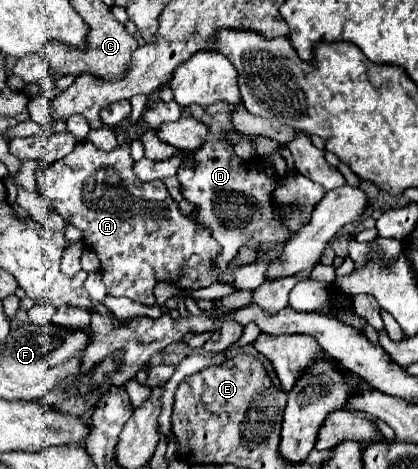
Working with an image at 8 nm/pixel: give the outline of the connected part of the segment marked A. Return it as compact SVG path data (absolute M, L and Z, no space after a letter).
M83 140L75 146L71 154L51 164L45 172L37 168L37 186L41 198L55 208L55 212L69 220L69 224L77 226L83 232L83 242L99 256L101 260L101 276L107 286L107 294L125 296L135 302L153 306L155 296L153 288L161 280L175 282L181 288L207 288L215 282L213 258L219 252L219 244L213 240L209 230L197 230L197 224L183 216L169 196L165 184L161 180L141 182L133 172L133 158L129 154L129 144L123 142L119 148L105 152L95 148L89 140Z

